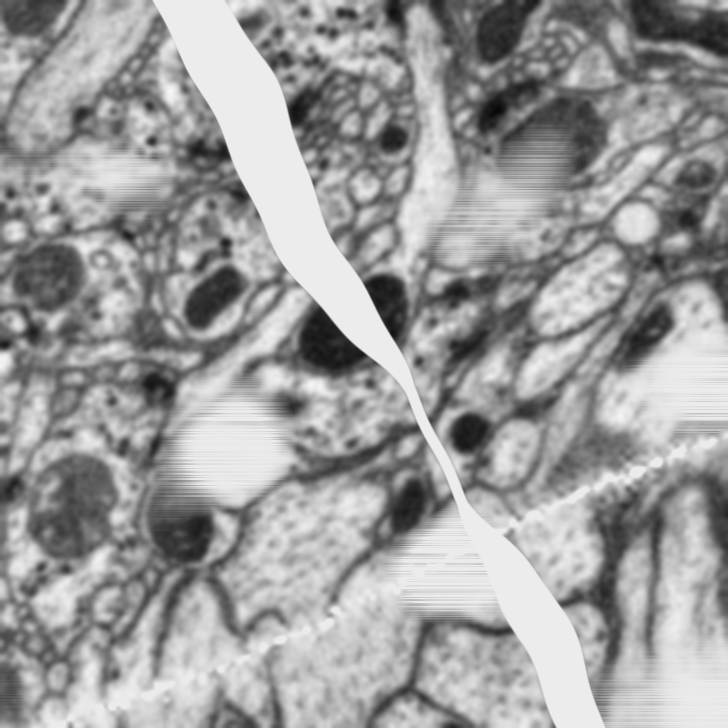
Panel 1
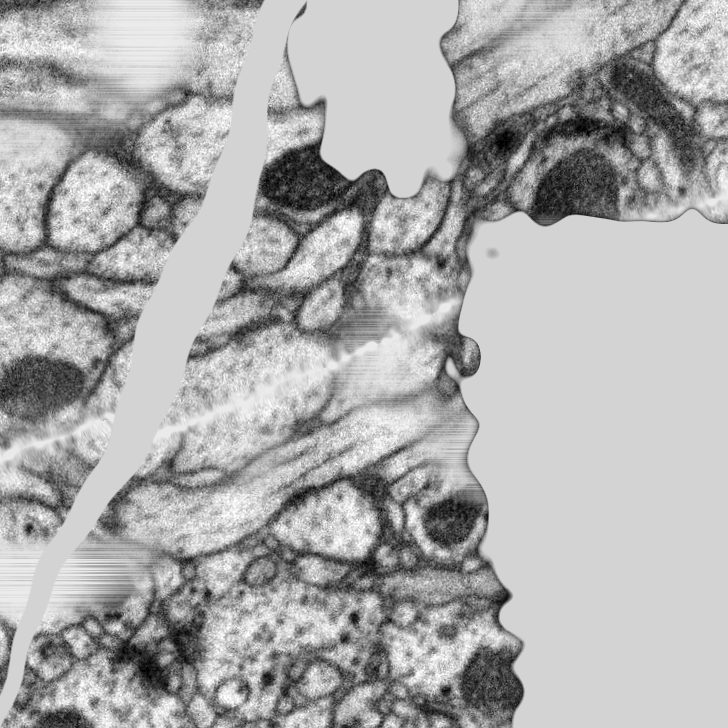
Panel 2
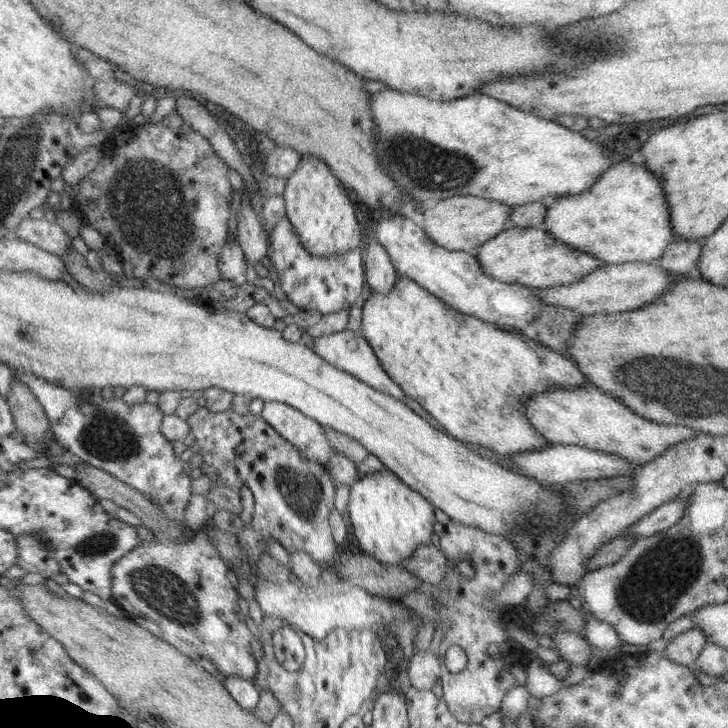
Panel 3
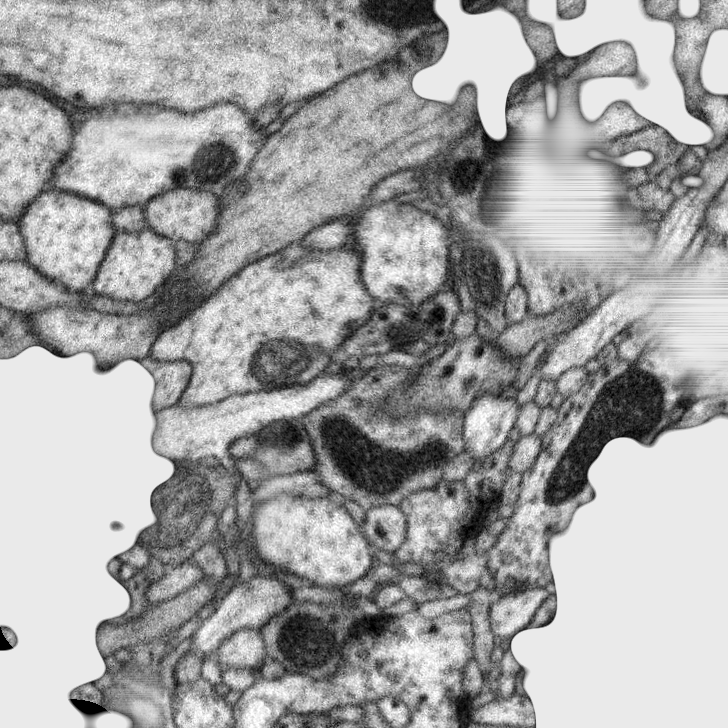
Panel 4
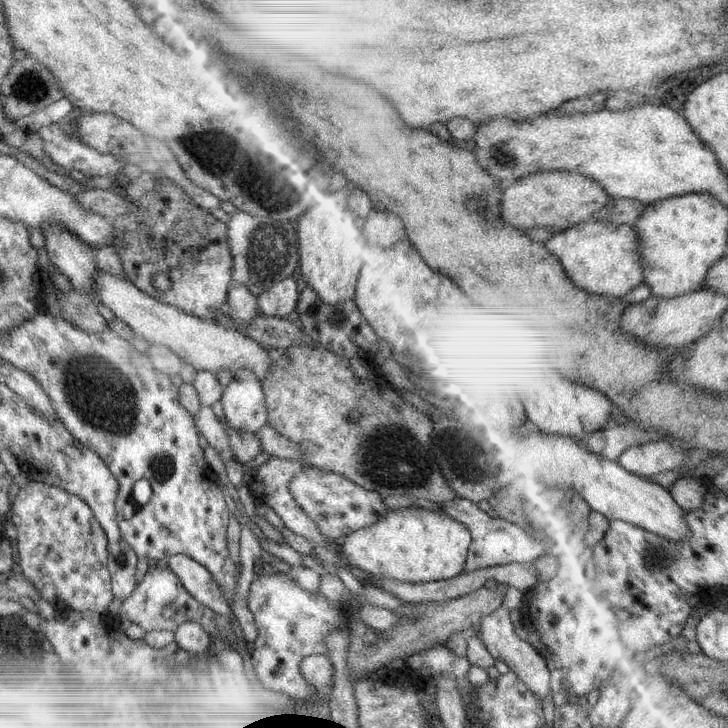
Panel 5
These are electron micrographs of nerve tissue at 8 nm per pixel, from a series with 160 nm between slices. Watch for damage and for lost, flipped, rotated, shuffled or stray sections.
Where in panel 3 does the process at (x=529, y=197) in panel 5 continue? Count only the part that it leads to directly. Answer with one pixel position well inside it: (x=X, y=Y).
(x=463, y=222)

